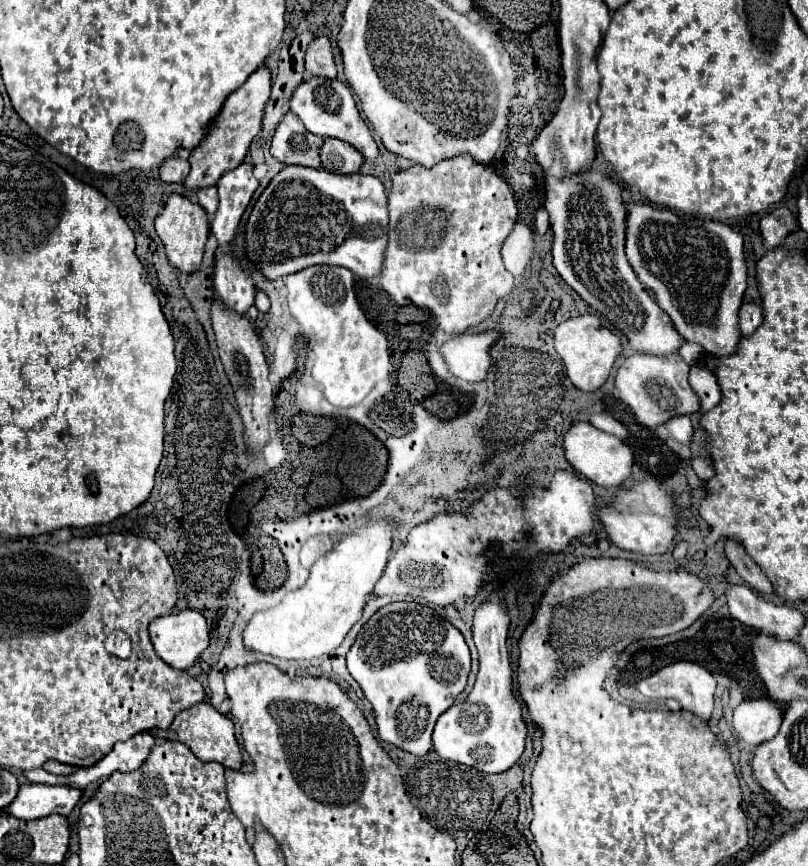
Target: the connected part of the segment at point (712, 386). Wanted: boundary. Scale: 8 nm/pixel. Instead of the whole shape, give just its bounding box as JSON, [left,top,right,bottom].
[689,365,721,413]

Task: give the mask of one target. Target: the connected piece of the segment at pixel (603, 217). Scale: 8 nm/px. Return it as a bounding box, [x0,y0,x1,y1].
[545,169,683,355]

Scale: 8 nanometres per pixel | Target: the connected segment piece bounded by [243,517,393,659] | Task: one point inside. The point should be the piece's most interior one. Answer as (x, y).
(312, 621)

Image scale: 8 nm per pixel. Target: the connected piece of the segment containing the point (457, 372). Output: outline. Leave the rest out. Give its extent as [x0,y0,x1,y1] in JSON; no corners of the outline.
[439,329,503,383]

